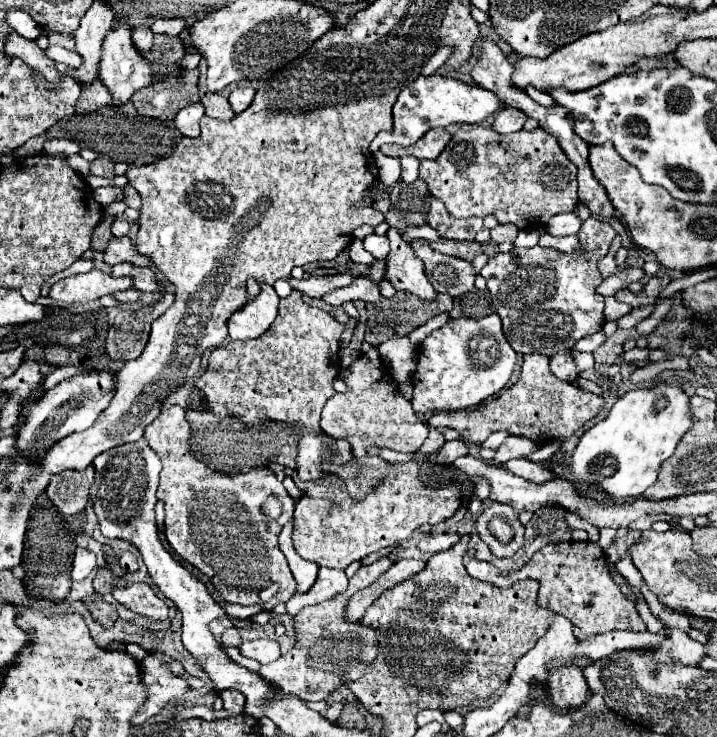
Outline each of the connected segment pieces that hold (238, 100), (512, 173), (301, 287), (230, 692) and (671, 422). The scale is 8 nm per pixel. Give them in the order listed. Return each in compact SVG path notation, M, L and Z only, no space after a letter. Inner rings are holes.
M238 86L236 90L232 90L228 102L230 102L234 114L240 114L242 110L246 110L250 106L250 102L254 100L254 94L256 94L256 90L248 88L248 86Z
M482 124L460 126L436 160L420 162L420 178L430 186L432 196L444 202L446 210L452 216L470 218L470 216L494 214L500 220L500 224L510 222L522 230L534 226L546 226L554 214L574 210L578 202L576 172L578 168L568 160L560 144L546 130L542 128L534 132L520 130L516 134L504 136Z
M334 274L334 276L310 276L310 278L302 278L302 280L290 278L288 282L290 282L290 286L294 290L298 290L298 292L302 292L306 296L322 298L328 292L350 284L352 280L354 280L354 276L350 276L350 274Z
M228 688L228 690L218 692L218 696L222 698L222 702L224 702L224 710L226 710L230 716L238 716L238 714L244 712L246 698L242 696L242 692L234 692L234 688Z
M658 384L654 388L634 388L614 402L608 416L594 424L580 438L570 474L580 484L602 488L610 502L626 502L644 494L654 484L658 468L674 452L680 436L690 428L690 398L680 386Z

